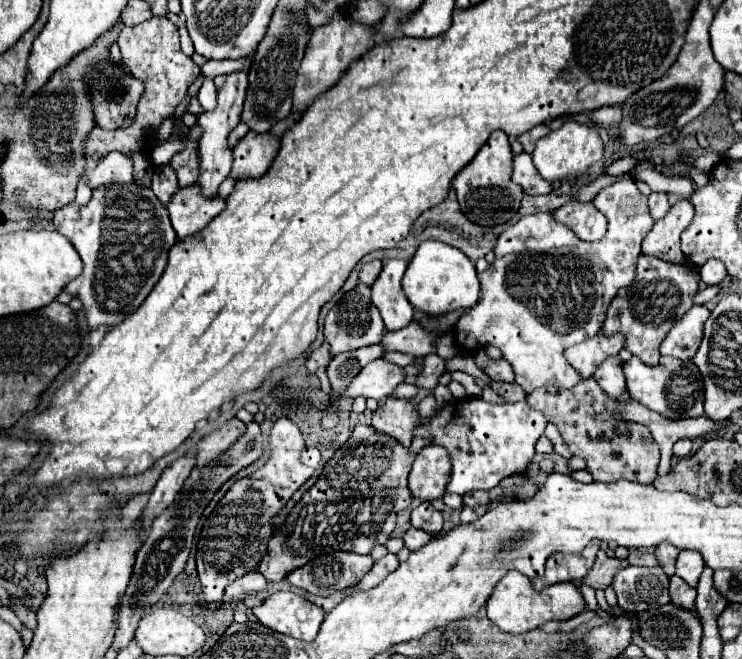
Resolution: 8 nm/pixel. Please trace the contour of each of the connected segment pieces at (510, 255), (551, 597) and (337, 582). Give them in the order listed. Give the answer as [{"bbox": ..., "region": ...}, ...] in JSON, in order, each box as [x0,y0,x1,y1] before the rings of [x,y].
[{"bbox":[457,213,613,395],"region":[[[549,213],[523,217],[519,223],[499,235],[495,261],[485,273],[479,275],[481,299],[457,323],[457,343],[467,351],[479,351],[487,345],[499,347],[515,371],[515,383],[521,385],[527,395],[537,387],[551,383],[555,387],[575,387],[583,377],[569,365],[569,361],[563,357],[563,351],[587,337],[597,335],[613,299],[613,295],[609,295],[609,299],[605,297],[601,285],[603,271],[597,257],[595,243],[577,239],[573,231],[557,223]]]},{"bbox":[487,571,585,633],"region":[[[509,571],[497,585],[487,601],[487,617],[507,633],[527,633],[541,627],[547,621],[565,621],[579,615],[585,609],[585,599],[573,583],[549,585],[543,591],[535,591],[531,581],[519,571]]]},{"bbox":[287,551,373,597],"region":[[[337,551],[321,555],[309,561],[305,567],[291,571],[287,575],[287,581],[293,587],[305,589],[321,597],[329,597],[337,591],[357,585],[363,579],[363,575],[371,569],[371,565],[373,559],[369,555]]]}]

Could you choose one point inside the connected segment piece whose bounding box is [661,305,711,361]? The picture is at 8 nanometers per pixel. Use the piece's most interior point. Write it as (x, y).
(683, 340)

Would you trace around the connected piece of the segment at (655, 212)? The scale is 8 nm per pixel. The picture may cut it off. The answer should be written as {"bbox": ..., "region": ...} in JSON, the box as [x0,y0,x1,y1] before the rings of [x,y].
{"bbox":[649,192,671,221],"region":[[[653,192],[649,195],[649,211],[651,217],[657,221],[661,217],[665,217],[671,205],[669,204],[668,196],[663,192]]]}

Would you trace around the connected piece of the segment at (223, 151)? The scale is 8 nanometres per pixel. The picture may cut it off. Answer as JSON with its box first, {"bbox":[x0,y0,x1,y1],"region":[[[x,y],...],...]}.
{"bbox":[197,71,247,197],"region":[[[247,71],[241,73],[231,73],[227,75],[227,81],[223,85],[221,91],[217,91],[217,109],[215,111],[207,111],[203,115],[197,117],[199,125],[203,127],[203,137],[199,139],[199,159],[201,159],[201,175],[197,185],[201,187],[201,191],[207,197],[213,197],[219,189],[219,185],[223,183],[223,179],[227,179],[229,171],[231,171],[231,163],[233,163],[233,151],[227,145],[227,137],[229,133],[237,127],[237,123],[241,121],[241,107],[243,107],[243,99],[245,99],[245,91],[247,91]]]}

